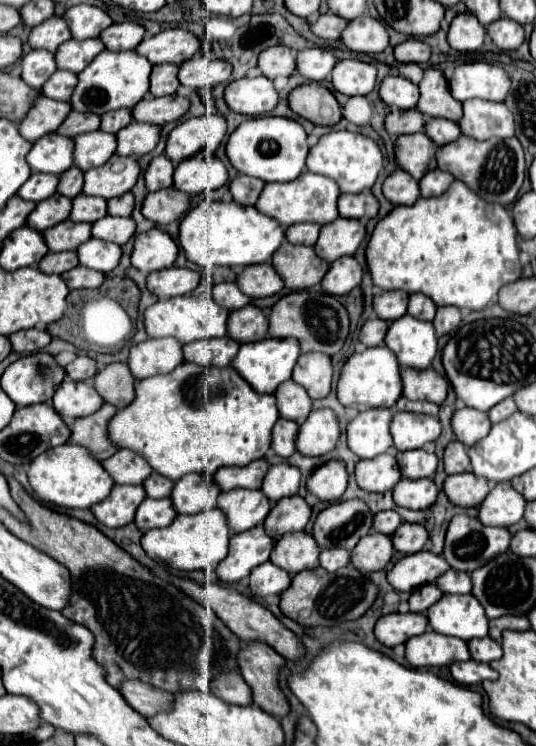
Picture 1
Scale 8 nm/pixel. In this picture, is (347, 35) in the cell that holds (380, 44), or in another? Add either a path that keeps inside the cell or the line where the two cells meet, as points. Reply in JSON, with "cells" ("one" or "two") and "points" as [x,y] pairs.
{"cells":"one","points":[[361,44]]}

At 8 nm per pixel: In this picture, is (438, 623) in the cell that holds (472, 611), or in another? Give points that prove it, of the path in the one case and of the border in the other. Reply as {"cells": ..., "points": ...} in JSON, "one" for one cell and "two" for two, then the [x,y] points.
{"cells":"one","points":[[464,615]]}

